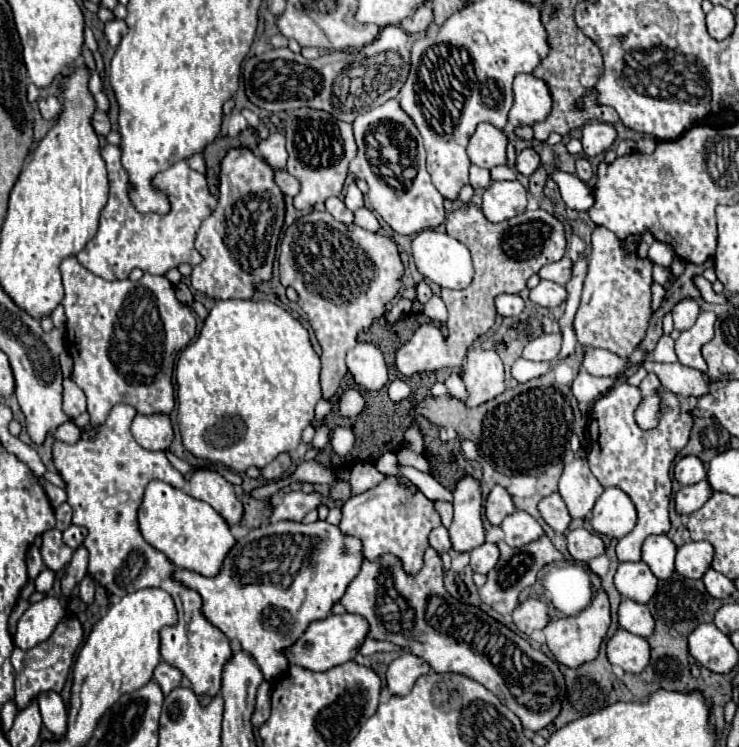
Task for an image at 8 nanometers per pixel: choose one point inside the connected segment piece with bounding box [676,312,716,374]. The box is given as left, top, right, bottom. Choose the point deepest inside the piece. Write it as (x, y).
(688, 346)

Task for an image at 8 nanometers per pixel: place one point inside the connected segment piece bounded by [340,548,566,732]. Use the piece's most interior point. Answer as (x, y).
(416, 611)

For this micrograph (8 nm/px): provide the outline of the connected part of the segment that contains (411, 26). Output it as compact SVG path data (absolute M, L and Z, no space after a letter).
M422 4L414 16L404 18L400 22L400 28L406 30L408 34L418 34L418 32L424 32L430 24L432 24L432 8L428 4Z

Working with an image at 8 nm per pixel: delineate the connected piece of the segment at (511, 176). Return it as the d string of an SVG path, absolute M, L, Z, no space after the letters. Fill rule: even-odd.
M494 166L490 170L492 180L516 180L516 170L508 168L508 166Z

